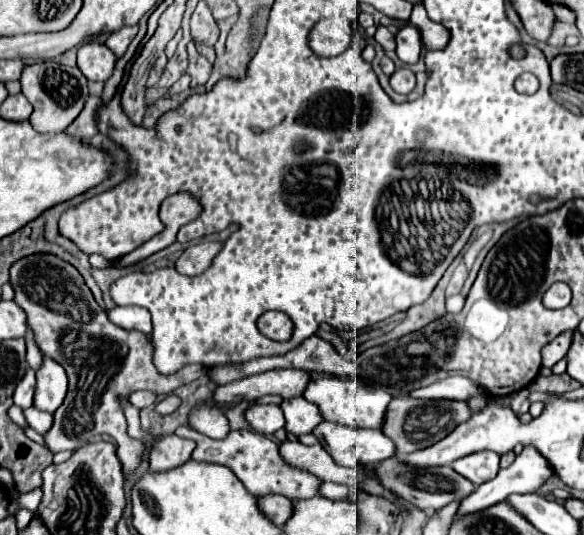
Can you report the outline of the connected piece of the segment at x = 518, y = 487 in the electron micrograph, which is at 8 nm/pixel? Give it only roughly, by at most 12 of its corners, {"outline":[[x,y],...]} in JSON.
{"outline":[[523,448],[509,468],[461,502],[459,516],[535,492],[555,472]]}

